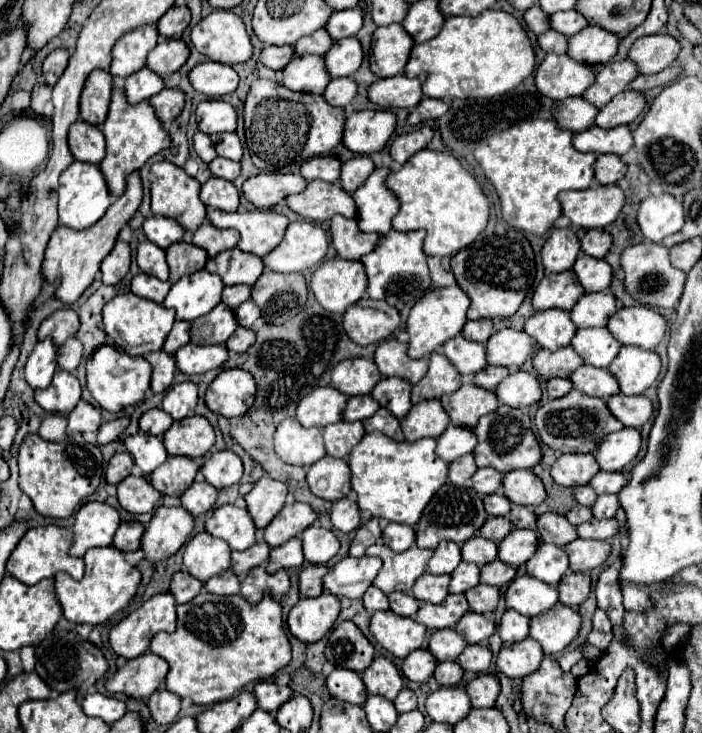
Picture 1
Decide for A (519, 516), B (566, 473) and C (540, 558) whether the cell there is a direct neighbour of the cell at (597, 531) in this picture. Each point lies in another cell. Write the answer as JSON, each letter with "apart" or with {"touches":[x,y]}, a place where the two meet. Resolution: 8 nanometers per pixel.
{"A":"apart","B":"apart","C":"apart"}

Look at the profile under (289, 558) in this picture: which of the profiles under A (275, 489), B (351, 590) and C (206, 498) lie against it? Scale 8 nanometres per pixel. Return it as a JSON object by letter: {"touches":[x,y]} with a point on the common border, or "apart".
{"A":"apart","B":"apart","C":"apart"}

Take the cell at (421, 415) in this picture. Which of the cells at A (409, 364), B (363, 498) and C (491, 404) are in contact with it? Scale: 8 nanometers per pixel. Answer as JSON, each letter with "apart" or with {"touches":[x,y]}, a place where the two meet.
{"A":"apart","B":{"touches":[421,438]},"C":{"touches":[445,410]}}

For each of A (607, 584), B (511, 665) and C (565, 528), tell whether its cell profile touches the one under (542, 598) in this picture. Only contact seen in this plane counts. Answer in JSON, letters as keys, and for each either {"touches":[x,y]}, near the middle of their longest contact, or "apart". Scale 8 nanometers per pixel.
{"A":"apart","B":"apart","C":"apart"}

